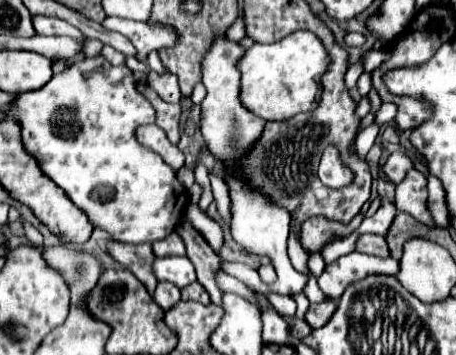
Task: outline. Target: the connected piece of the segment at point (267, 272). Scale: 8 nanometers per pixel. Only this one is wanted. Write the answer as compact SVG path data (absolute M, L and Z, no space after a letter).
M242 249L242 254L244 254L244 256L254 256L254 258L258 258L258 264L256 264L256 268L254 268L252 264L246 264L246 265L252 267L255 270L258 269L258 274L260 274L260 278L262 278L262 282L264 282L264 284L272 284L272 282L274 282L274 278L276 278L276 272L274 272L274 268L270 266L269 258L261 257L260 259L260 257L254 254L243 252L243 249Z

